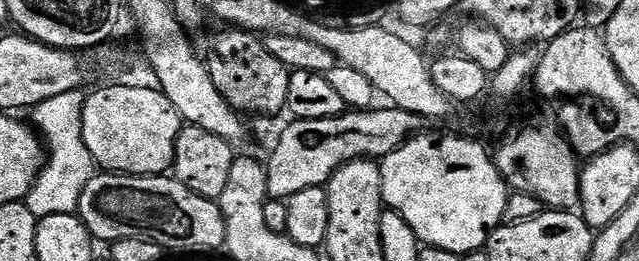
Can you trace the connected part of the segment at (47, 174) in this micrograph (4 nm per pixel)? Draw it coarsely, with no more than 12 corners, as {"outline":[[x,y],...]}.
{"outline":[[84,90],[32,108],[47,158],[23,201],[37,219],[74,214],[95,164]]}

